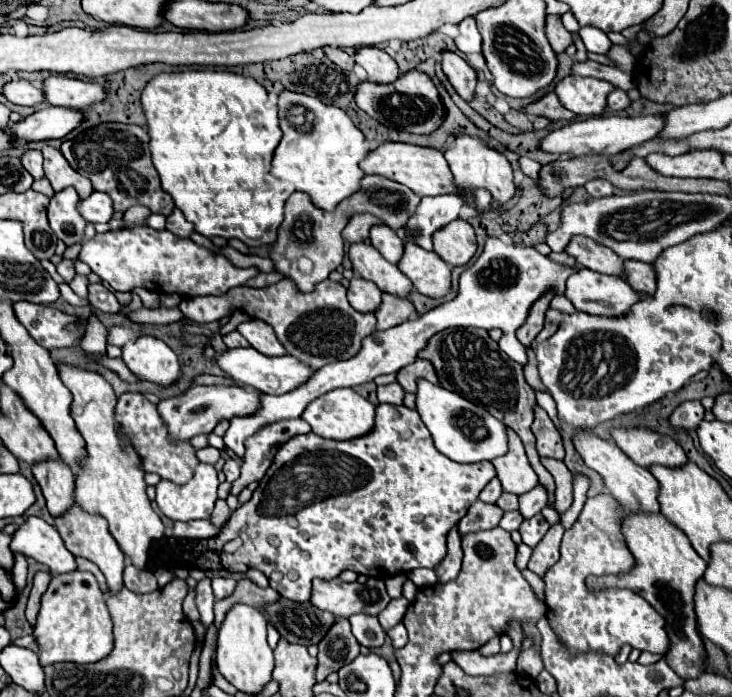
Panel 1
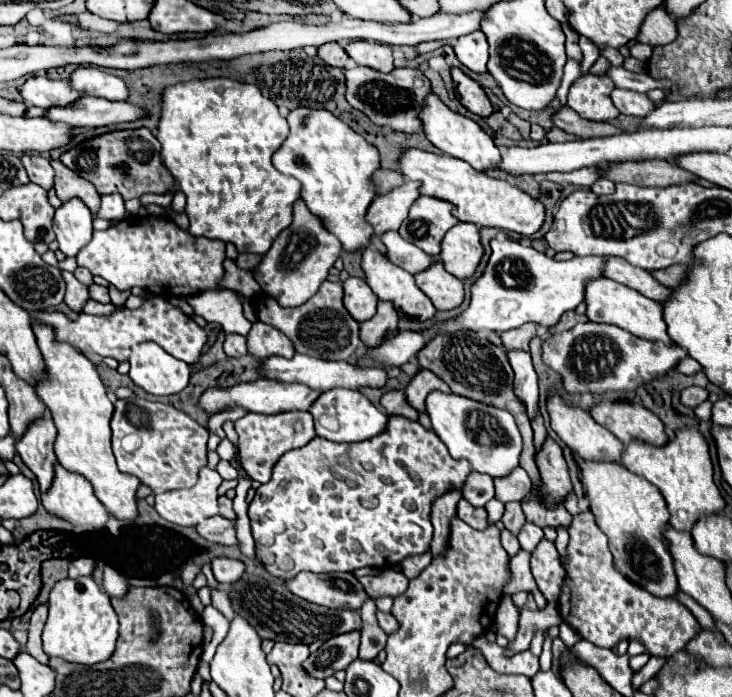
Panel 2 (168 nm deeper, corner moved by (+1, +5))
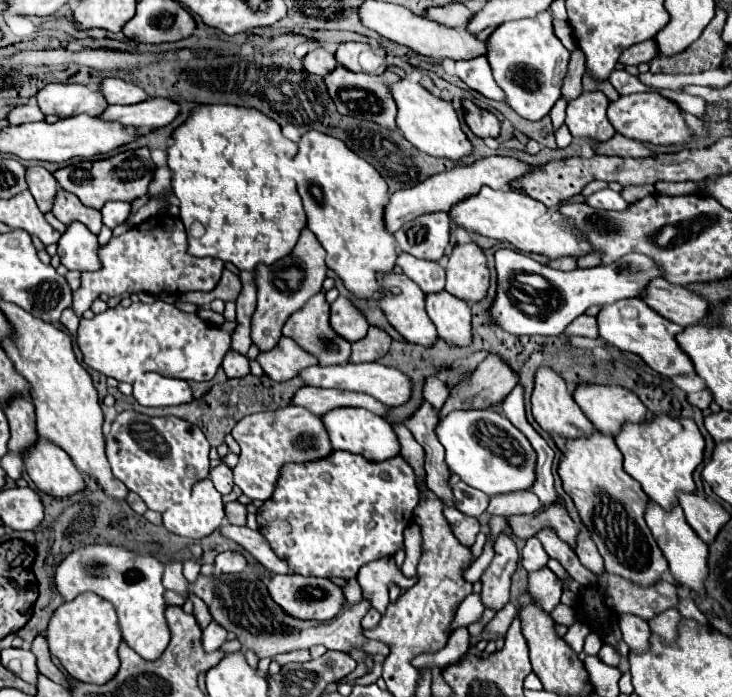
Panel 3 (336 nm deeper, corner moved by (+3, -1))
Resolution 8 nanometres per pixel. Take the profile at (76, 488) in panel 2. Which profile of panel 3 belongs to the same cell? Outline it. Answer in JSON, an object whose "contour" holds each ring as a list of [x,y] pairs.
{"contour":[[[38,439],[38,443],[24,455],[24,465],[36,487],[50,497],[64,499],[86,489],[72,459],[60,447],[44,439]]]}

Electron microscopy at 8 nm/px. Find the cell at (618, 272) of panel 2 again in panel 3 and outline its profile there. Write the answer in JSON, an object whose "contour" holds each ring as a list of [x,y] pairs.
{"contour":[[[662,277],[648,281],[644,289],[644,303],[652,307],[662,317],[678,323],[680,327],[688,327],[706,317],[710,303],[694,293],[688,293],[682,285],[672,285]]]}

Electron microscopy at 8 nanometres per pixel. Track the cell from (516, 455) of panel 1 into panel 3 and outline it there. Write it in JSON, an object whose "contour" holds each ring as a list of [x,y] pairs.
{"contour":[[[524,489],[524,491],[516,491],[516,493],[502,493],[502,495],[492,495],[490,497],[490,505],[488,505],[488,513],[490,515],[516,515],[516,513],[534,513],[540,509],[540,499]]]}

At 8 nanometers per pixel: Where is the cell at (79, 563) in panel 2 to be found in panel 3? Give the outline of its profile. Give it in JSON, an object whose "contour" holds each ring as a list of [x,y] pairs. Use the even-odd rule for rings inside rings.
{"contour":[[[94,544],[76,549],[64,558],[56,568],[54,580],[64,601],[72,601],[76,595],[84,591],[92,591],[108,599],[118,613],[118,623],[124,641],[140,657],[154,661],[162,655],[170,641],[170,629],[164,619],[166,601],[162,587],[162,571],[164,565],[150,555],[136,555],[132,551],[122,549],[122,546]],[[132,573],[138,573],[142,579],[130,581],[128,575]]]}

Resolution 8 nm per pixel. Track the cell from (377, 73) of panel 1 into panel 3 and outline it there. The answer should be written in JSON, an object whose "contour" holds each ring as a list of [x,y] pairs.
{"contour":[[[340,43],[336,49],[336,61],[348,71],[360,71],[368,75],[386,71],[386,51],[382,47],[372,49],[366,43]]]}

